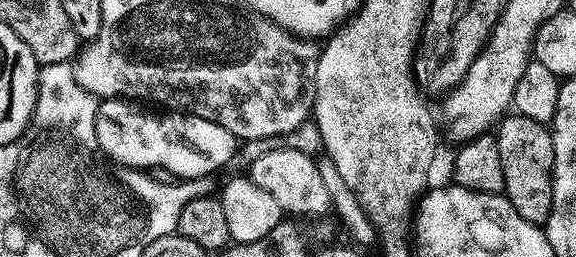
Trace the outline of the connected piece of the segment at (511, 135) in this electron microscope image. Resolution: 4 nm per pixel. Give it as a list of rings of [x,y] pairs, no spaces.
[[[511,112],[496,125],[500,147],[500,167],[504,167],[504,196],[534,225],[542,225],[552,209],[552,179],[554,178],[554,148],[552,132],[524,115]]]

